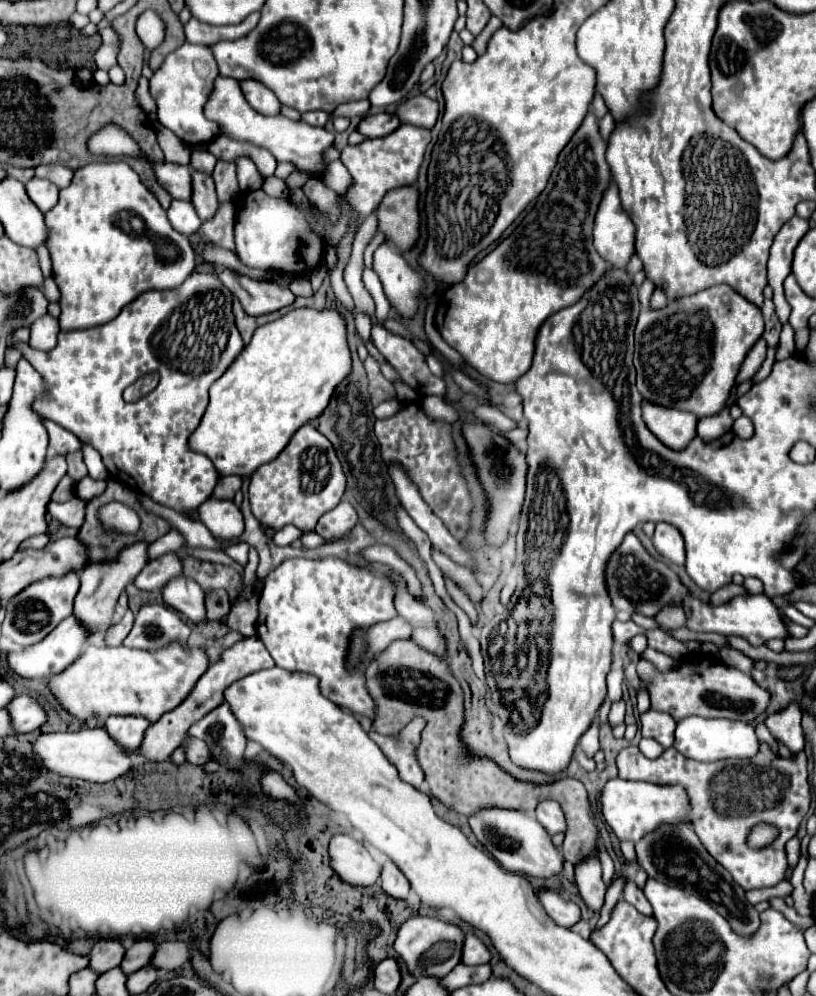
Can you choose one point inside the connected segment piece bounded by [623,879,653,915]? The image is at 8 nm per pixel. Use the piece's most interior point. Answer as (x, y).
(632, 894)

